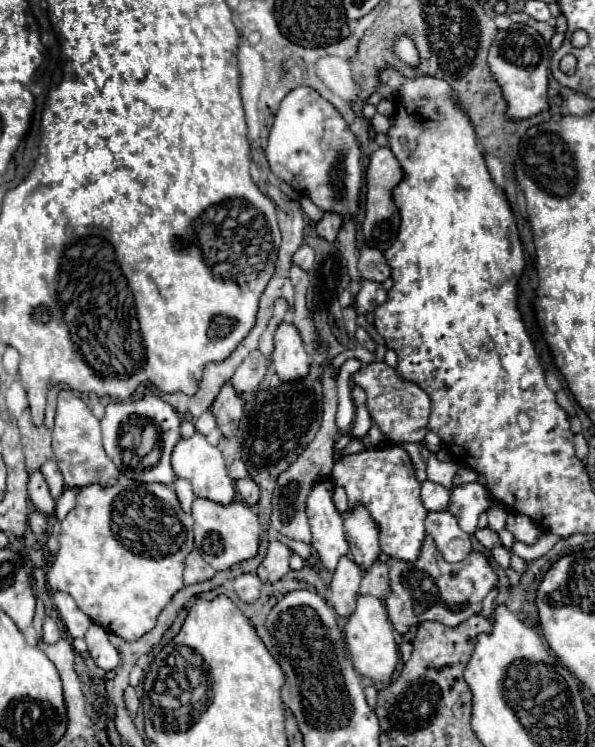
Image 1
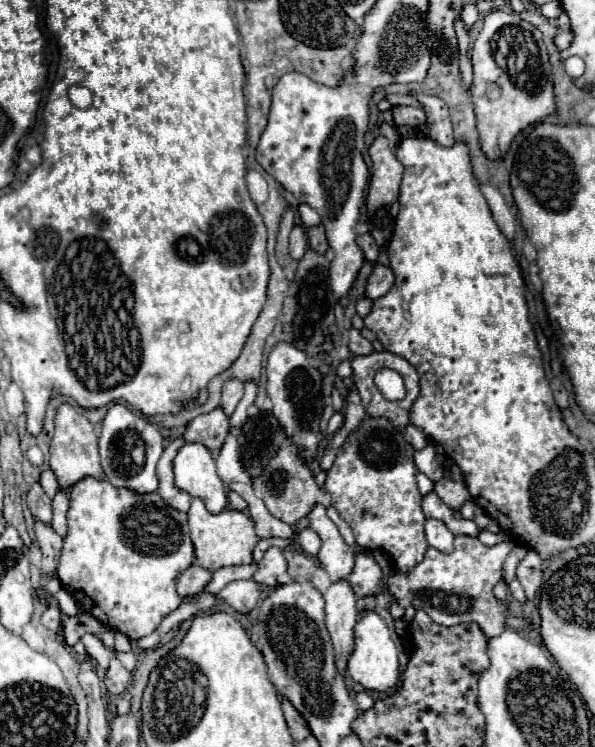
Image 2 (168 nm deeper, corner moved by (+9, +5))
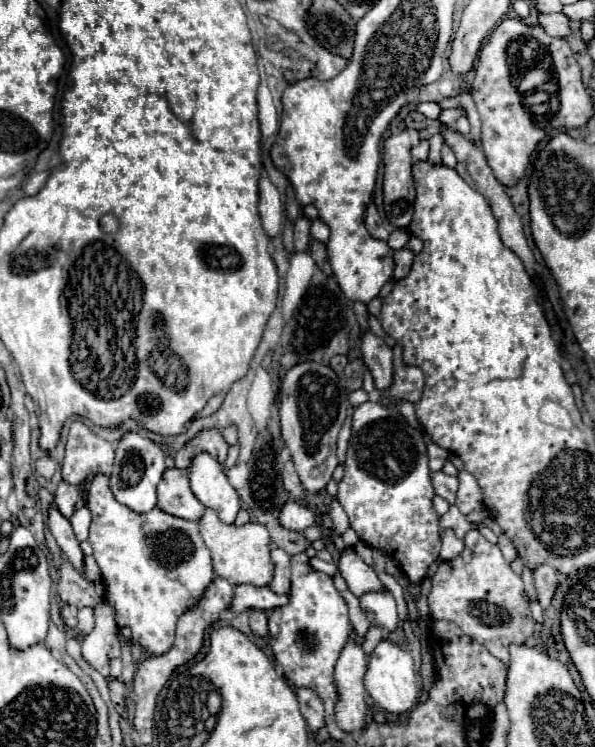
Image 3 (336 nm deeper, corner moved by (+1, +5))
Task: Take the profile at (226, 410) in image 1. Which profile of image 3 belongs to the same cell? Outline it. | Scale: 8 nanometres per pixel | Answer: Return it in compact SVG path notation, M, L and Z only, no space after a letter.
M211 427L211 429L203 429L201 433L197 433L197 437L193 437L177 455L175 455L175 467L189 467L191 459L201 453L201 451L207 451L211 453L219 463L225 461L227 457L227 441L221 433L221 429L217 427Z

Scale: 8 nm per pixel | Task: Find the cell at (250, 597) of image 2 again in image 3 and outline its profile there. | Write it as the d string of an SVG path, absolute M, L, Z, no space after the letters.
M249 611L249 625L251 625L251 631L255 635L261 635L265 637L267 635L267 613L265 611Z

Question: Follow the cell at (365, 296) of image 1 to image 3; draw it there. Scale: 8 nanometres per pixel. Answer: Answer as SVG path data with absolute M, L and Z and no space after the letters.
M399 249L393 253L393 261L395 261L395 271L393 271L393 281L401 281L409 271L411 271L411 263L413 263L413 253L407 249Z

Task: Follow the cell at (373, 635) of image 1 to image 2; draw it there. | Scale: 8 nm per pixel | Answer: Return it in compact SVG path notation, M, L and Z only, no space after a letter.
M365 611L361 613L357 625L355 625L355 651L349 659L349 667L347 673L353 681L361 683L363 689L367 691L379 691L379 693L387 693L393 691L399 685L399 657L397 657L397 647L391 641L389 629L383 623L383 619L373 613L373 611Z

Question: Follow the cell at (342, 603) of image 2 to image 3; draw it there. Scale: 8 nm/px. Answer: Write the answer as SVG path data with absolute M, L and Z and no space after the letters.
M353 633L335 665L335 685L339 691L337 701L337 725L347 731L359 731L367 723L367 705L365 705L365 685L363 675L367 669L367 657L361 649L363 639Z

